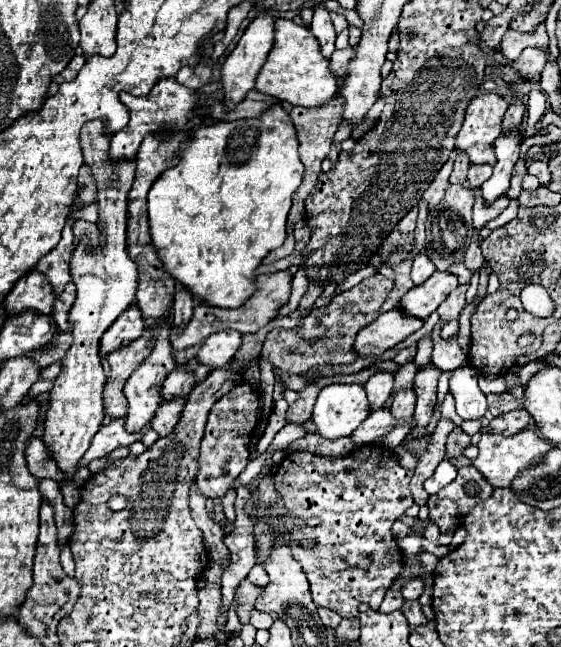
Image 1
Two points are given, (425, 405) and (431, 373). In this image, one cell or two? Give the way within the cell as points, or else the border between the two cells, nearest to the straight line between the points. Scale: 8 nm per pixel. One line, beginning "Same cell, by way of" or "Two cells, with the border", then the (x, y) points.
Same cell, by way of (429, 389)

